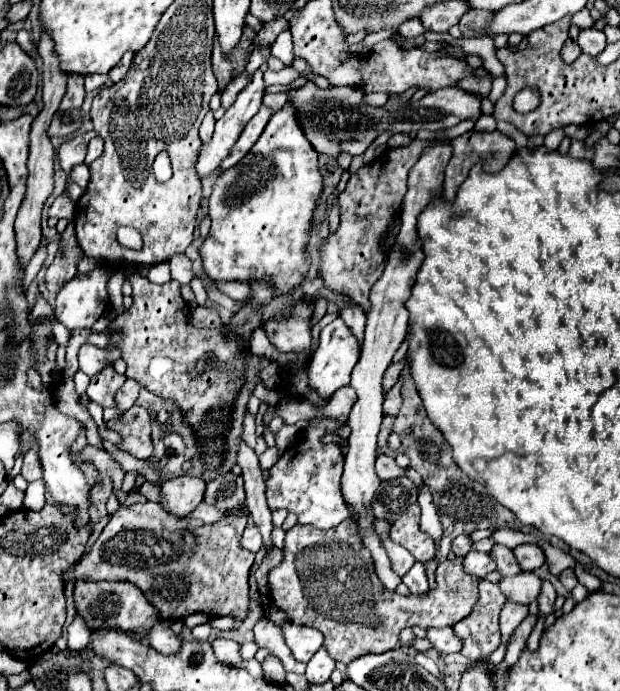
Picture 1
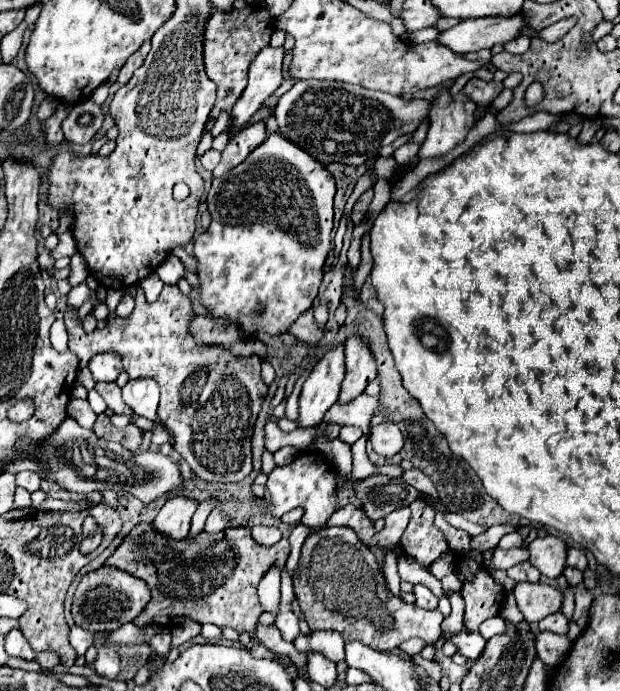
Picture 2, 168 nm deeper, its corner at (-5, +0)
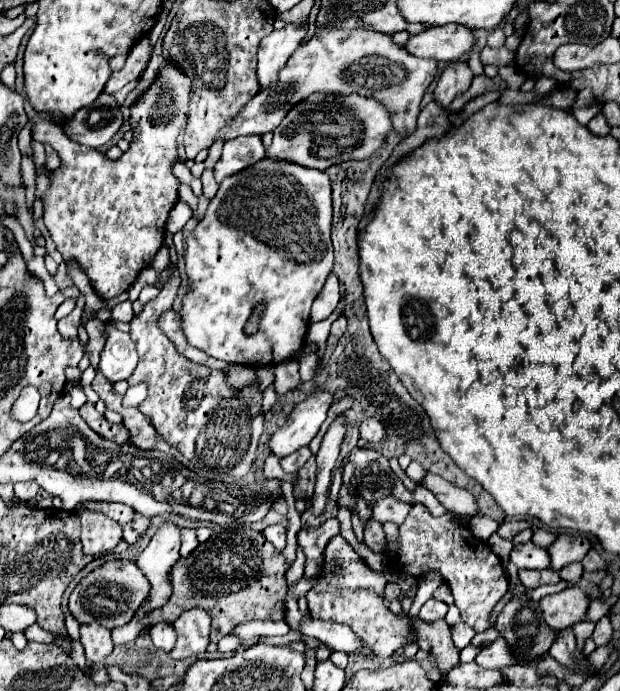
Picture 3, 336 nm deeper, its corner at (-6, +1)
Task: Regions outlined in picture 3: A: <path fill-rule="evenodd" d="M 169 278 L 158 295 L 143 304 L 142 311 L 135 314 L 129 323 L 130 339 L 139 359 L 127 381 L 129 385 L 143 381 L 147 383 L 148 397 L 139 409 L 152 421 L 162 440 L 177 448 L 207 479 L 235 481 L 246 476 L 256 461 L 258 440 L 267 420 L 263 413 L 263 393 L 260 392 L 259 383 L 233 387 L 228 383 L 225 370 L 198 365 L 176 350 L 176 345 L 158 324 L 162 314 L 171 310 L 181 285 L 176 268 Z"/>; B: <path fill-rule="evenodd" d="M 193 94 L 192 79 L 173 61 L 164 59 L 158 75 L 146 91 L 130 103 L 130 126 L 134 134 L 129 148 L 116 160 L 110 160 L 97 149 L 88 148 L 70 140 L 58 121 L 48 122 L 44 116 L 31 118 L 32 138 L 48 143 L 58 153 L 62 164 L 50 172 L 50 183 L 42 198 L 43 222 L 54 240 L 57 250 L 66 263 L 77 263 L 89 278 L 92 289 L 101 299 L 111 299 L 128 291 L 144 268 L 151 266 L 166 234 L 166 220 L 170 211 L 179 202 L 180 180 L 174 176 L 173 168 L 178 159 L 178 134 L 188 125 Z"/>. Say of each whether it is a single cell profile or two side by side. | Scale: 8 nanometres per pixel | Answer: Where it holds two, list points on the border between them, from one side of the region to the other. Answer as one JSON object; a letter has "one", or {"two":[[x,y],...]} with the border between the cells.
{"A":"one","B":"one"}

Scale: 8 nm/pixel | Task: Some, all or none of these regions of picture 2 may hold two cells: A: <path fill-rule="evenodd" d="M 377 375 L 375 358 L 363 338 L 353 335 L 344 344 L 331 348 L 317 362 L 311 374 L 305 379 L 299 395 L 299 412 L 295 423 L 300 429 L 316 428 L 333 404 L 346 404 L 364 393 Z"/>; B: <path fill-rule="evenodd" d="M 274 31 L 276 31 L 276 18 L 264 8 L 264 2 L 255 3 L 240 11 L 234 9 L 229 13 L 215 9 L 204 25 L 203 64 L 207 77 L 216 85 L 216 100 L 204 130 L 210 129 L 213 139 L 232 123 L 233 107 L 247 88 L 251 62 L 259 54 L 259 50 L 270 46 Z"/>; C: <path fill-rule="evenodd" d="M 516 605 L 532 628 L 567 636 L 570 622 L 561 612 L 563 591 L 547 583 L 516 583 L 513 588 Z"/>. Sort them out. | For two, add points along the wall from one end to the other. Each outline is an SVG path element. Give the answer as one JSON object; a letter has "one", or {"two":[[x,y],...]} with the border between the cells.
{"A":{"two":[[344,344],[344,376],[336,402]]},"B":{"two":[[231,115],[226,110],[223,110],[216,118],[211,129]]},"C":{"two":[[560,612],[548,614],[536,627]]}}

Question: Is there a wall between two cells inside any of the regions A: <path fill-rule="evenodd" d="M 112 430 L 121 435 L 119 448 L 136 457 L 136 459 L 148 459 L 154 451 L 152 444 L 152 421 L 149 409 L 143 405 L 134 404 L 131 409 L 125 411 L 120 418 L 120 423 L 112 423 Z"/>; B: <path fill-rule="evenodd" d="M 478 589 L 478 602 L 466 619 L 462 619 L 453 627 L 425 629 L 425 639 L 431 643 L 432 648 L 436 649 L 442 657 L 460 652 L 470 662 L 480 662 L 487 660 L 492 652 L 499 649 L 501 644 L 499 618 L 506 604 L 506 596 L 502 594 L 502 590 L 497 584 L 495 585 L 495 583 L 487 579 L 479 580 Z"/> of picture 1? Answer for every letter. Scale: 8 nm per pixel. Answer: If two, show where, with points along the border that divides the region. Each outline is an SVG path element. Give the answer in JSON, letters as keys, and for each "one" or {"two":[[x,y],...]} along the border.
{"A":"one","B":{"two":[[452,627],[454,634],[461,642],[459,651]]}}

